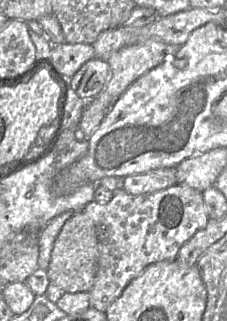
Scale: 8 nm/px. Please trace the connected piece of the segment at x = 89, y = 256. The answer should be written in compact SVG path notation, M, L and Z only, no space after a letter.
M76 212L64 223L55 240L46 270L49 280L65 292L89 292L94 284L98 257L98 237L94 223L84 212Z

